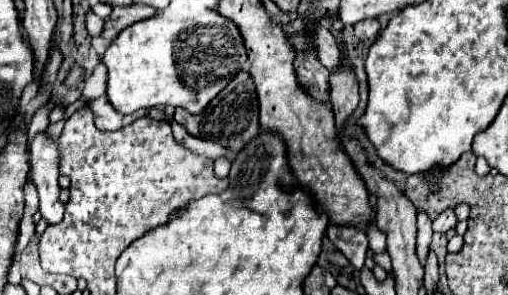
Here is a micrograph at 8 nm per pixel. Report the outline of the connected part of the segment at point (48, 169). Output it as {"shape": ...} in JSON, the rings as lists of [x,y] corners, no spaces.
{"shape":[[[38,132],[30,144],[30,162],[32,162],[30,176],[40,196],[40,212],[48,220],[48,224],[56,224],[62,220],[64,214],[64,204],[58,200],[60,194],[58,140],[52,140],[46,132]]]}

